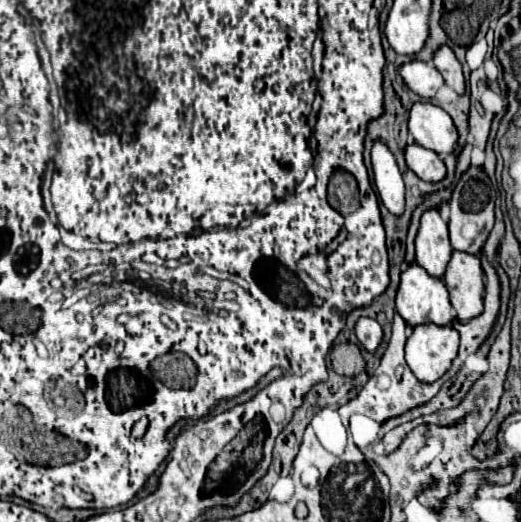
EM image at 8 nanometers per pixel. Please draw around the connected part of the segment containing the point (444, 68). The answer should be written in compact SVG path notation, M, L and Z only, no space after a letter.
M443 46L443 50L439 50L439 54L435 54L433 64L441 72L441 76L445 78L447 86L451 86L457 94L465 94L467 88L465 88L463 68L461 68L459 60L455 58L453 50L447 50L447 46Z

